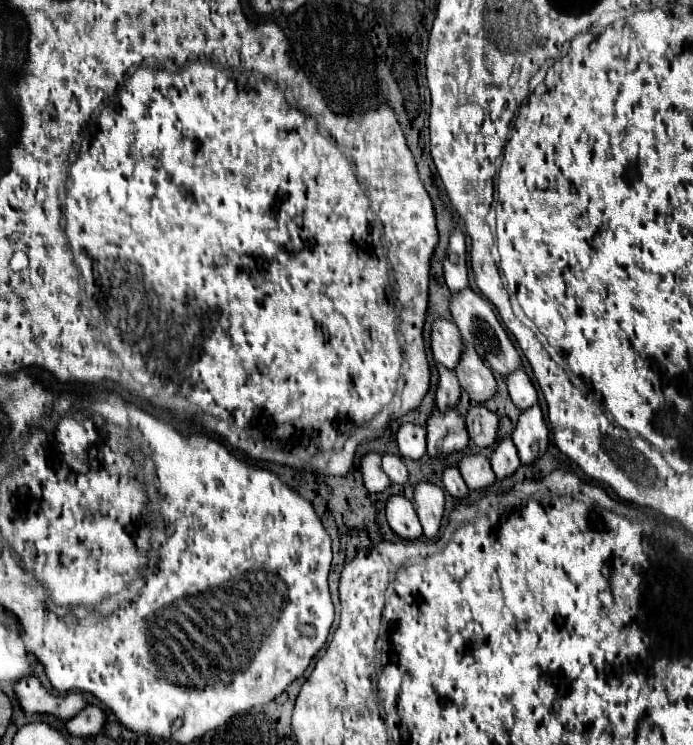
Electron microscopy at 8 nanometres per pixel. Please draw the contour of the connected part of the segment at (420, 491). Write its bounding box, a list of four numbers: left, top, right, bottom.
[414,481,444,537]

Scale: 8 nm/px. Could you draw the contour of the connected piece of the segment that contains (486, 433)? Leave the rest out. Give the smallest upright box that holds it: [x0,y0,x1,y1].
[466,405,498,447]

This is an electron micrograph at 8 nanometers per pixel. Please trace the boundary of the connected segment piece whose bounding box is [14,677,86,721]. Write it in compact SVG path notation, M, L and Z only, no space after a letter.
M36 677L20 679L14 685L14 693L16 693L20 709L26 715L32 715L32 713L54 715L60 721L74 717L86 705L86 701L82 699L80 693L68 693L66 697L64 695L52 695L52 693L48 693L40 685L40 681Z

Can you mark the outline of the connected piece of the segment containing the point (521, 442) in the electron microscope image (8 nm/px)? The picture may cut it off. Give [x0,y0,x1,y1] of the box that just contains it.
[512,405,548,465]

